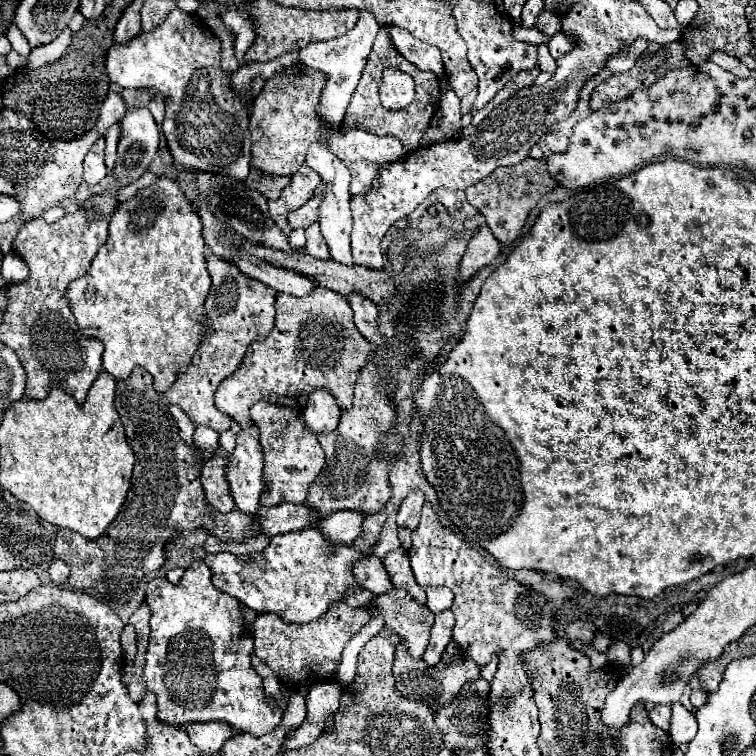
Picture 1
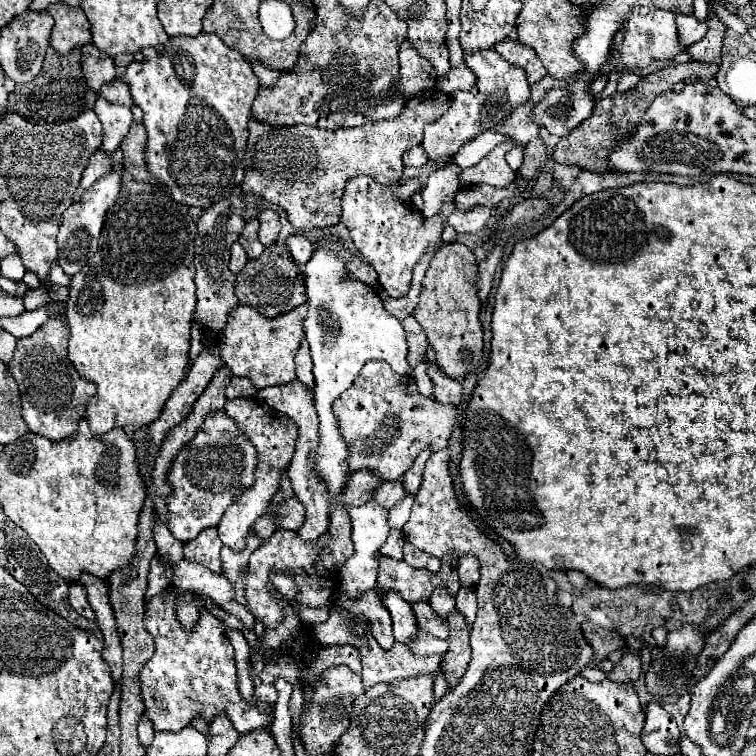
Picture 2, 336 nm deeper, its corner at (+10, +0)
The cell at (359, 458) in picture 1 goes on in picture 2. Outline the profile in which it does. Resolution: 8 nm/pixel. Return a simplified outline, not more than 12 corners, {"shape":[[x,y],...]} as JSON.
{"shape":[[370,360],[332,404],[350,472],[400,480],[456,406]]}

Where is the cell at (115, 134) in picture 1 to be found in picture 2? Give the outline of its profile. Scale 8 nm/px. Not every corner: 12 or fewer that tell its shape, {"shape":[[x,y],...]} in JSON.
{"shape":[[96,100],[102,150],[114,154],[132,126],[130,108]]}

